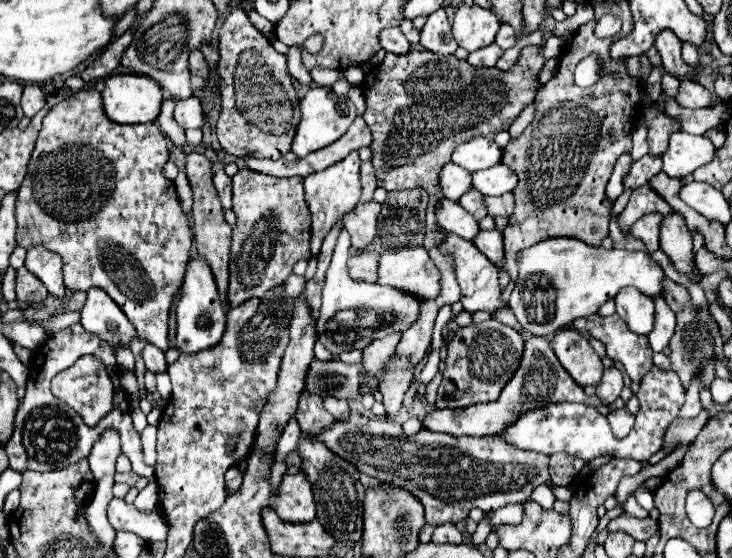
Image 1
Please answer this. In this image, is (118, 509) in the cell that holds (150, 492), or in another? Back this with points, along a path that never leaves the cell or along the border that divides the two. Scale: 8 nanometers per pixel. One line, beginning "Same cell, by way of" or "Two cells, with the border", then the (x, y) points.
Two cells, with the border (133, 504), (140, 512), (145, 513), (149, 513), (149, 511), (154, 511), (158, 507)

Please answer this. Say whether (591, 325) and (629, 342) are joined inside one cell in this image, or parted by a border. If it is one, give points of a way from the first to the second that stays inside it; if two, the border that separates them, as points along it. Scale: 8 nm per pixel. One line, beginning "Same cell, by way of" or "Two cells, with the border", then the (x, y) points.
Same cell, by way of (623, 341)

